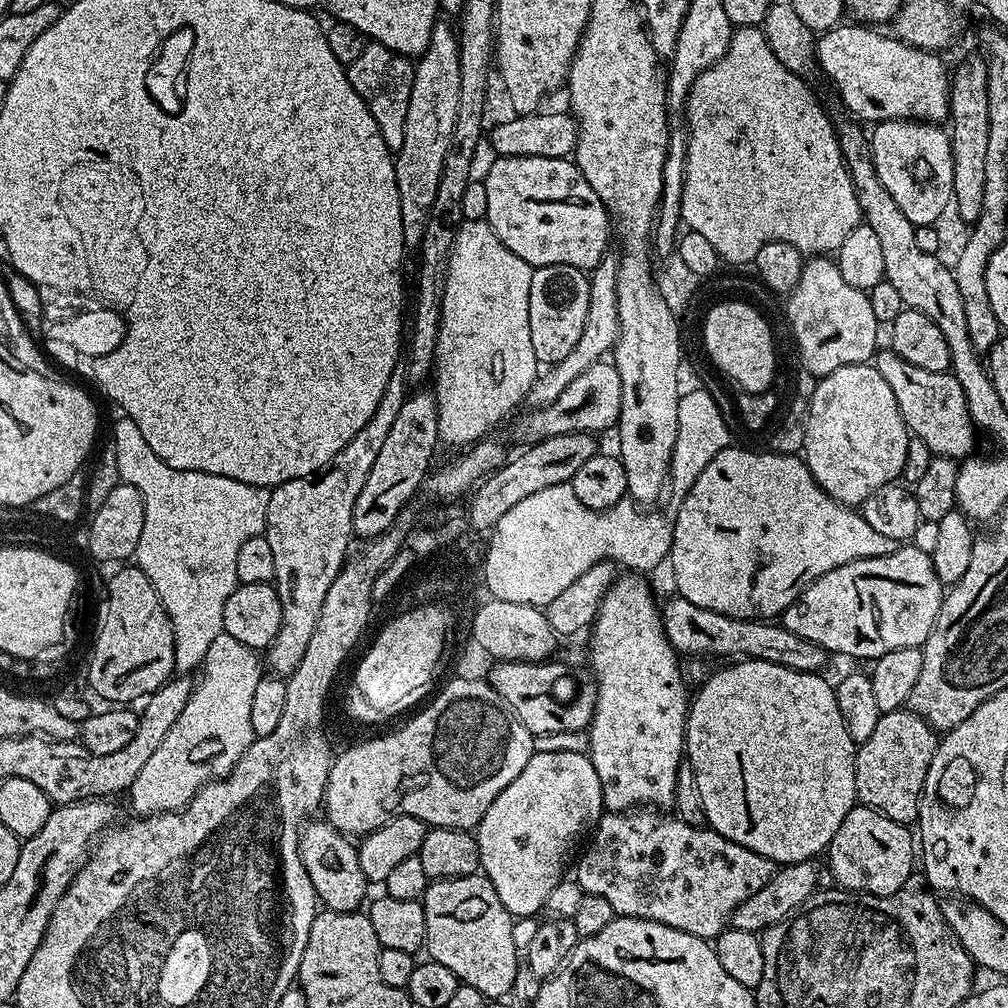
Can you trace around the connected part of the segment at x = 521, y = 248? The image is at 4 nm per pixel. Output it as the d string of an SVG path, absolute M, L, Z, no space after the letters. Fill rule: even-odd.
M496 156L488 173L482 176L486 186L486 219L496 237L522 262L531 264L533 269L542 266L574 266L591 270L609 251L610 217L604 209L602 198L594 194L594 186L586 182L580 167L565 158L526 158L525 156Z

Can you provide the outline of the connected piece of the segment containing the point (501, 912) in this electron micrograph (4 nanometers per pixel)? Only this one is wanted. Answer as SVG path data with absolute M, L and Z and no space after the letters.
M483 874L433 880L423 894L422 903L426 914L424 942L430 959L434 962L442 962L442 966L454 970L460 983L474 986L474 990L478 990L486 998L507 997L514 986L518 963L516 932L512 929L514 917L506 910L506 906L502 906L498 894L494 894L494 886L489 880Z

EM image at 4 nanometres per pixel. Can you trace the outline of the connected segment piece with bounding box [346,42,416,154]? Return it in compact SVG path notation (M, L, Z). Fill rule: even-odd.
M375 42L365 43L362 55L355 62L346 65L346 71L350 78L350 86L358 90L358 98L366 102L366 110L374 114L374 122L378 122L378 130L382 130L382 142L393 154L402 150L402 137L406 134L406 109L410 106L410 90L414 86L414 74L416 69L413 61L407 56L400 56L394 50Z

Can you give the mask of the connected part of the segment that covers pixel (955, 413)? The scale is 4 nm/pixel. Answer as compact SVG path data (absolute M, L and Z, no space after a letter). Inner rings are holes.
M891 350L877 351L874 367L882 378L886 378L909 433L922 438L933 457L967 458L973 455L978 429L968 412L966 394L962 394L962 386L958 386L958 378L954 378L951 371L935 372L922 370L922 366L910 366L910 362Z

